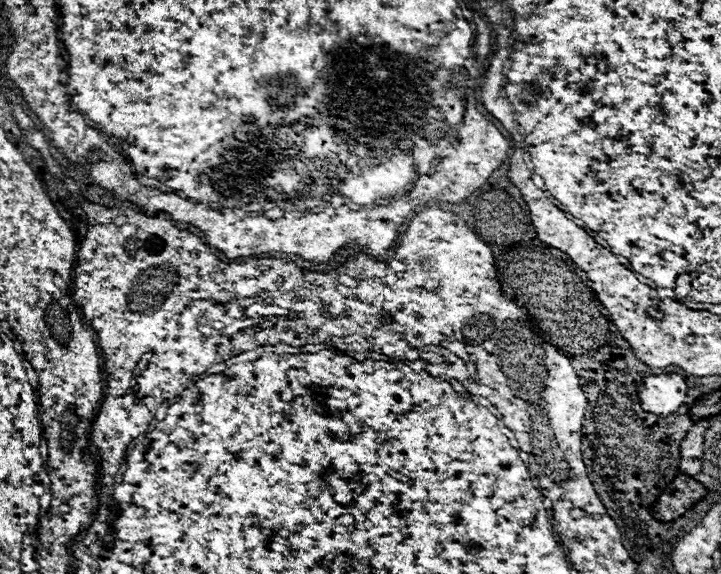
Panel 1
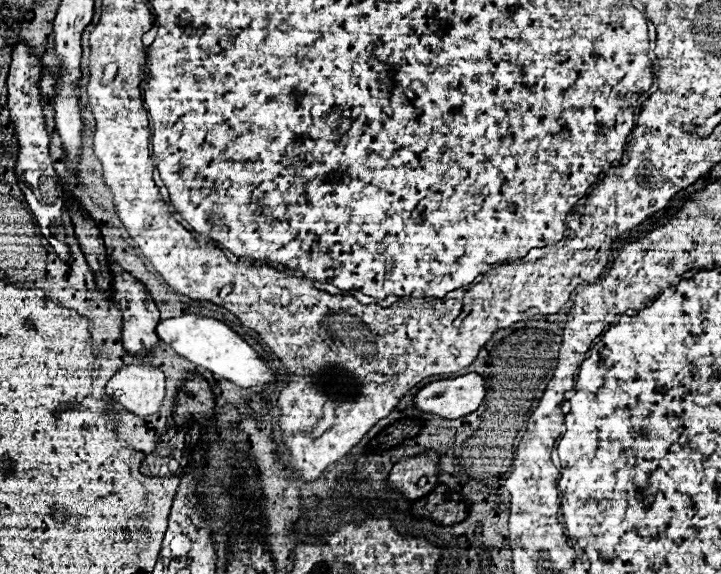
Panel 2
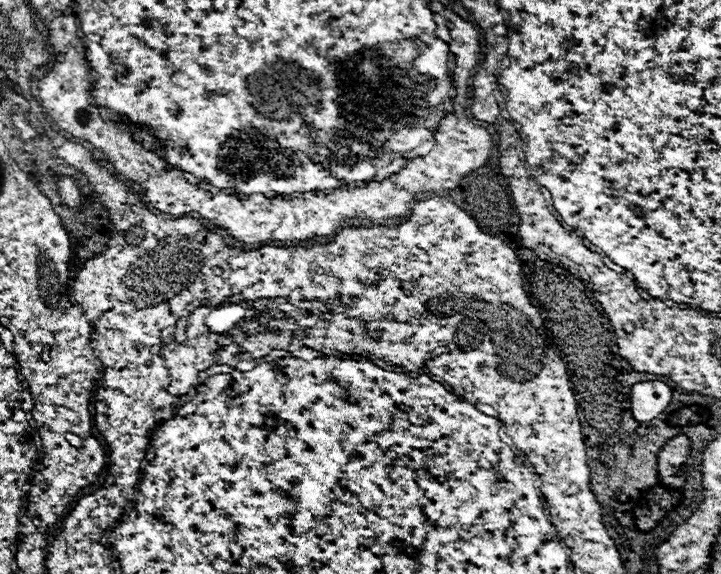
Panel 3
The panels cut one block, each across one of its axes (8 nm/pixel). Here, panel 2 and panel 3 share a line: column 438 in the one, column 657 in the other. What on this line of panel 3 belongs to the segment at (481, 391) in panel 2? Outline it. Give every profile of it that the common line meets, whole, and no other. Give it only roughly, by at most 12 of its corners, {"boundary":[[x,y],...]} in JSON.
{"boundary":[[660,380],[632,386],[630,406],[638,422],[650,422],[672,402]]}

